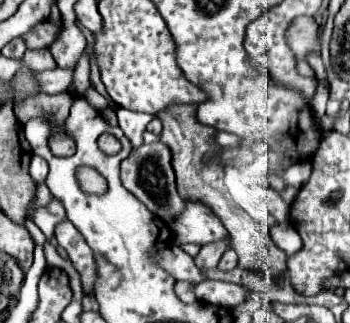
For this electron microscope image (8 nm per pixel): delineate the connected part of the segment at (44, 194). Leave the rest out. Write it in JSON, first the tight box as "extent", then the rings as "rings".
{"extent":[30,184,52,218],"rings":[[[40,184],[40,186],[38,186],[38,190],[36,190],[36,202],[34,202],[34,208],[32,208],[32,212],[30,212],[30,218],[32,218],[32,214],[34,214],[34,210],[36,210],[36,208],[46,206],[50,200],[52,200],[52,194],[50,194],[48,186],[46,186],[46,184]]]}

